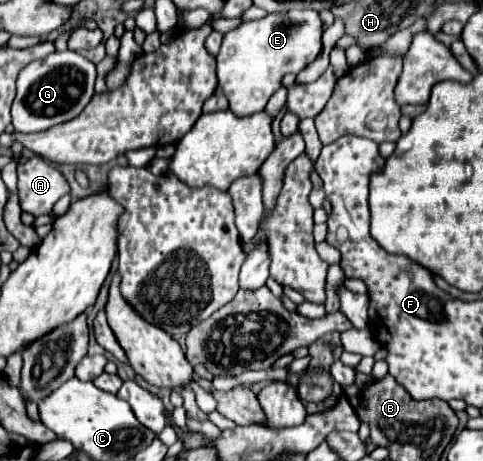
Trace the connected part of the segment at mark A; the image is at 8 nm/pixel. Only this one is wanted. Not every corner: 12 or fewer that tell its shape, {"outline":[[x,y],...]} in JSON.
{"outline":[[41,157],[19,165],[21,209],[47,215],[69,193],[59,169]]}

